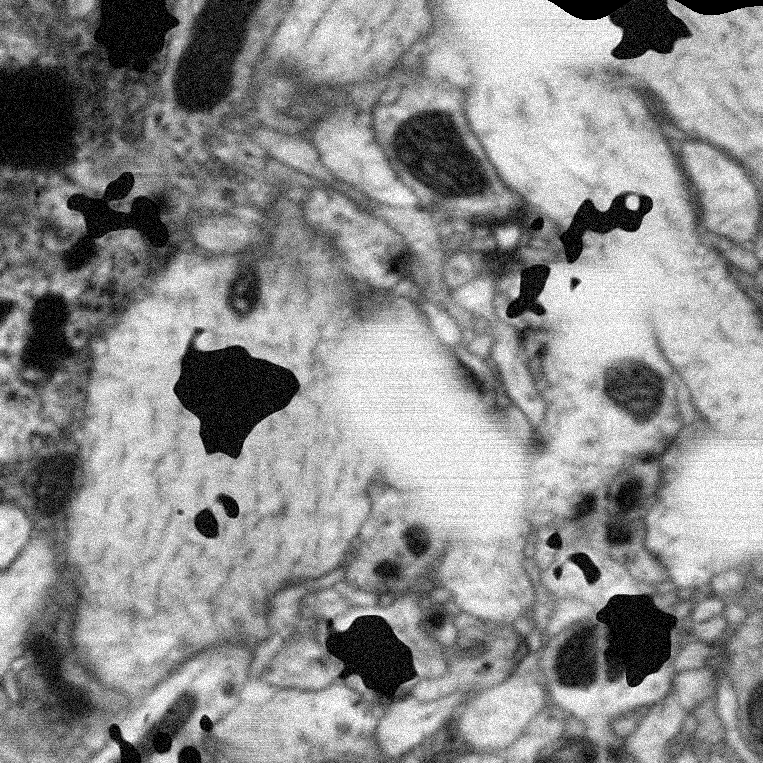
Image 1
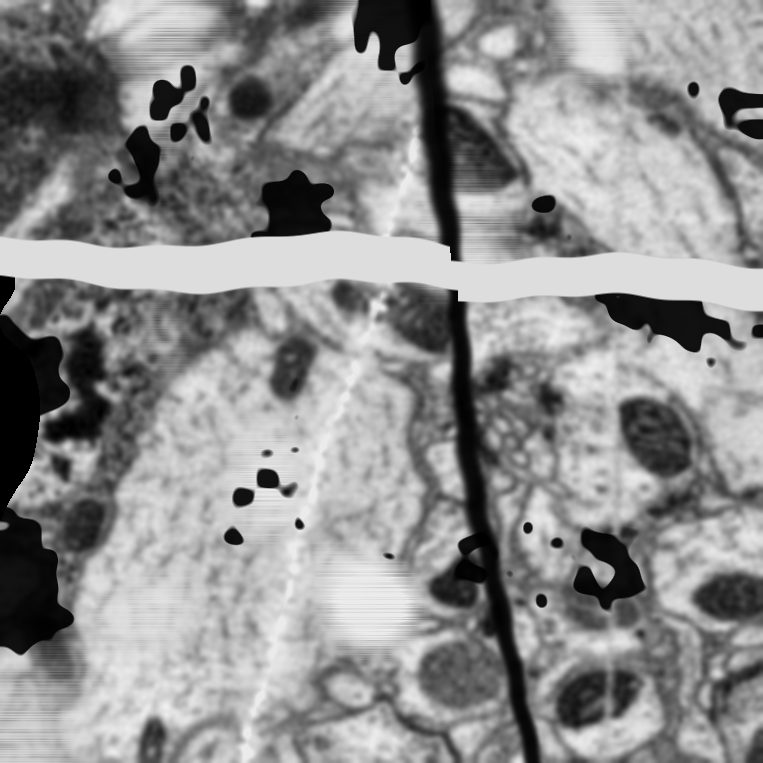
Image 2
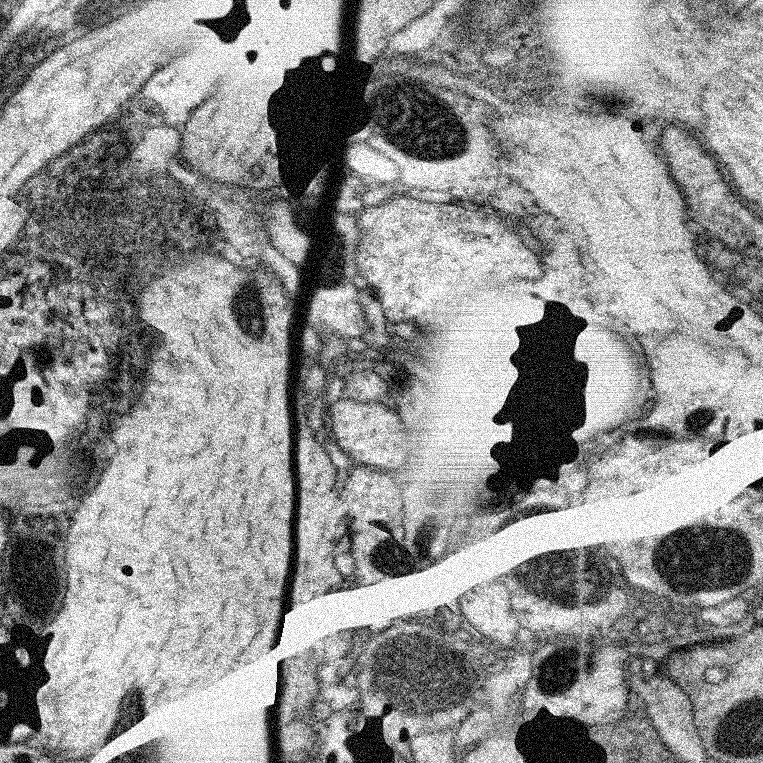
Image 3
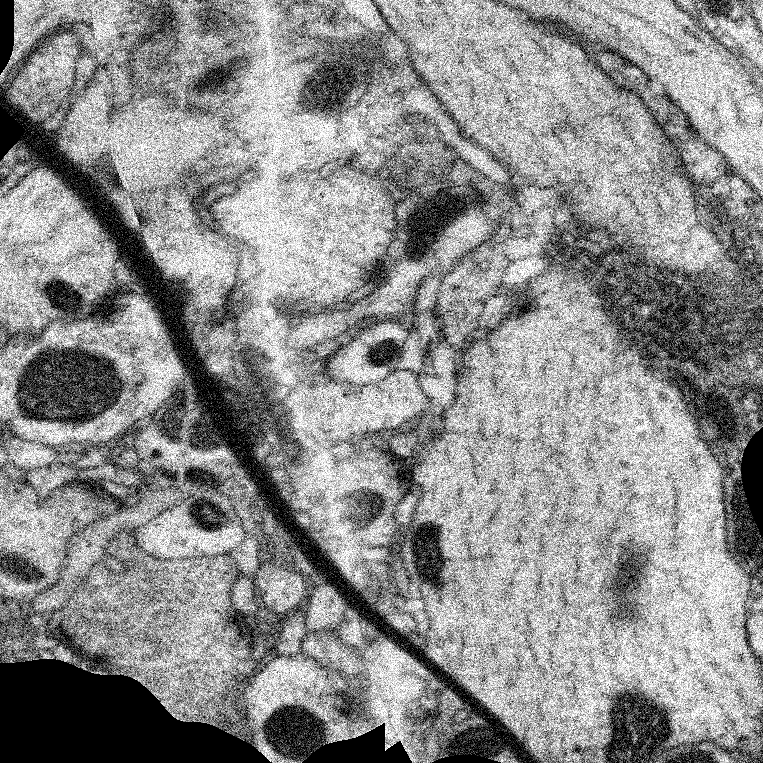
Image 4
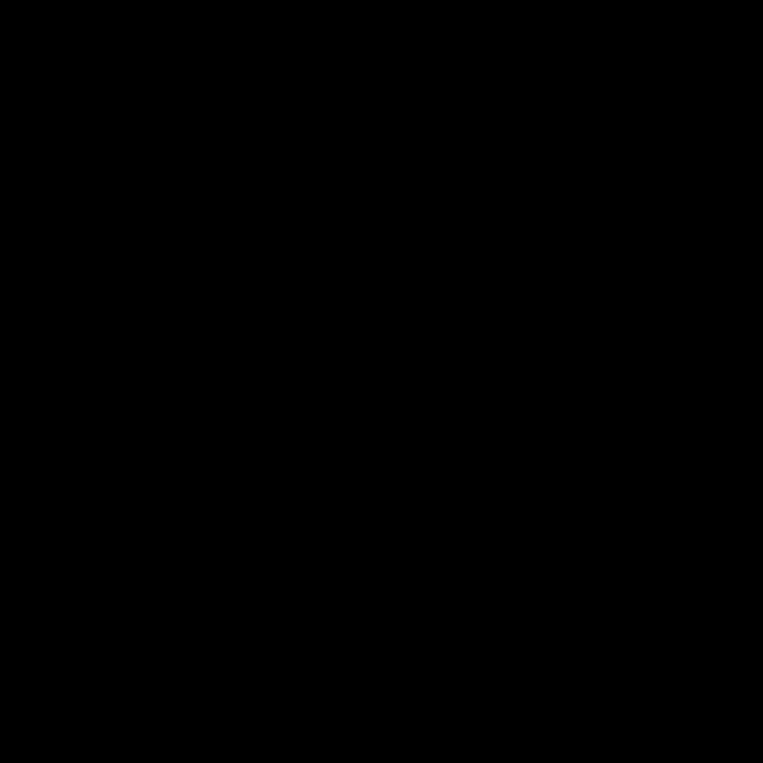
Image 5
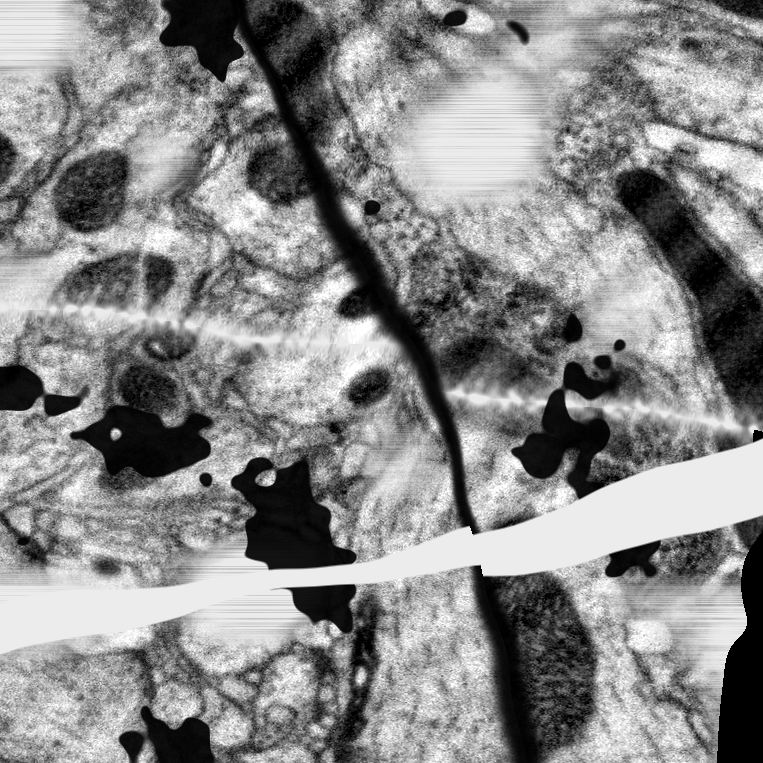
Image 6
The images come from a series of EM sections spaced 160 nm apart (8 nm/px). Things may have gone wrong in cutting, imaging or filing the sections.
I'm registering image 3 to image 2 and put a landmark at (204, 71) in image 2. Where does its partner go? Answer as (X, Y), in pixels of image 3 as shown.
(158, 19)

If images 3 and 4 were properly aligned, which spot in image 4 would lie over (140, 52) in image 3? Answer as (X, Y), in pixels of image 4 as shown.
(662, 37)

